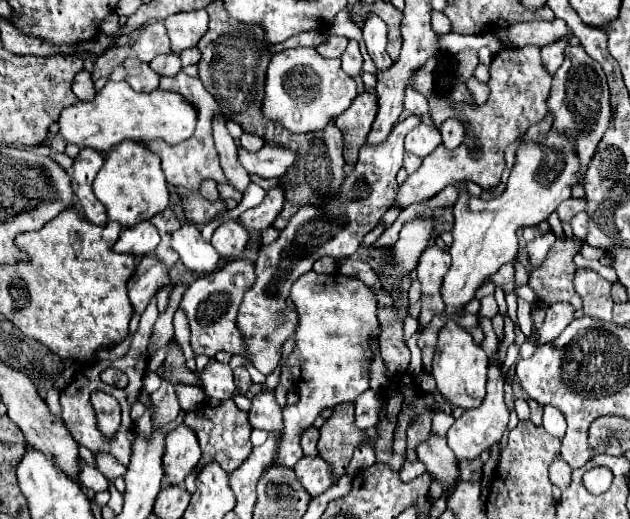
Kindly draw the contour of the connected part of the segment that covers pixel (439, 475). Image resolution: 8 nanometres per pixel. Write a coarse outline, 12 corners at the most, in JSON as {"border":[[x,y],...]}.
{"border":[[430,435],[416,447],[430,477],[444,489],[460,481],[446,439]]}

